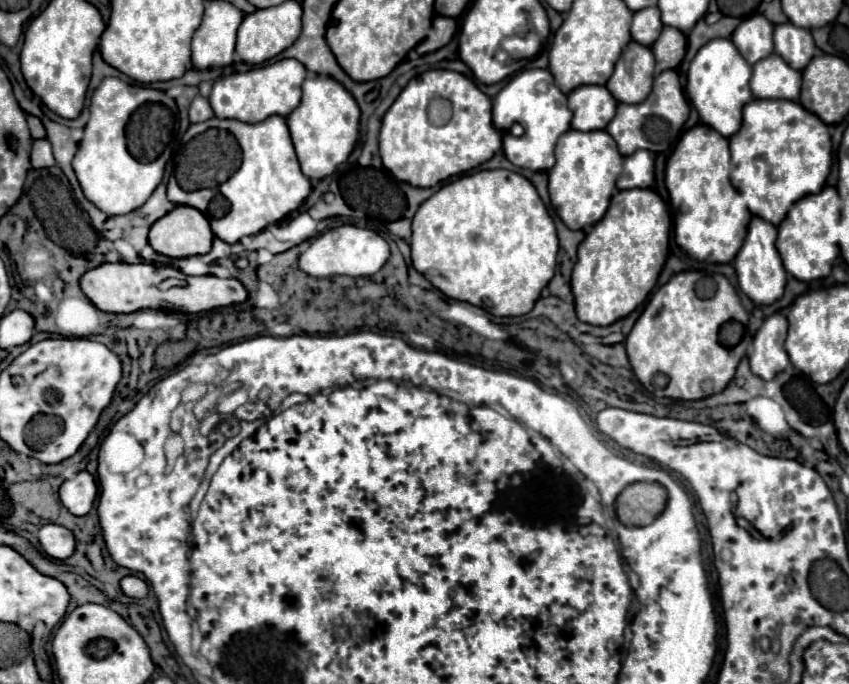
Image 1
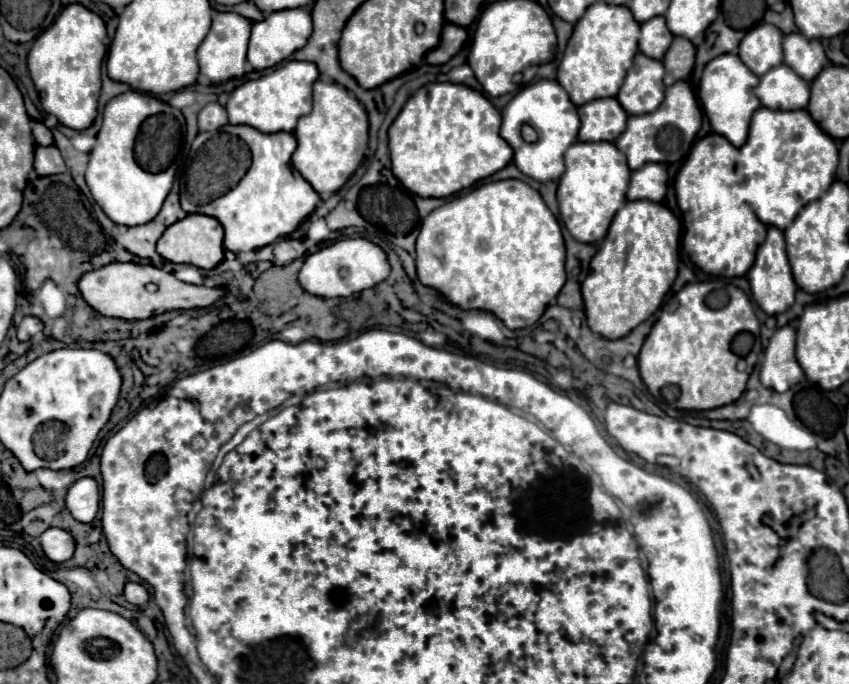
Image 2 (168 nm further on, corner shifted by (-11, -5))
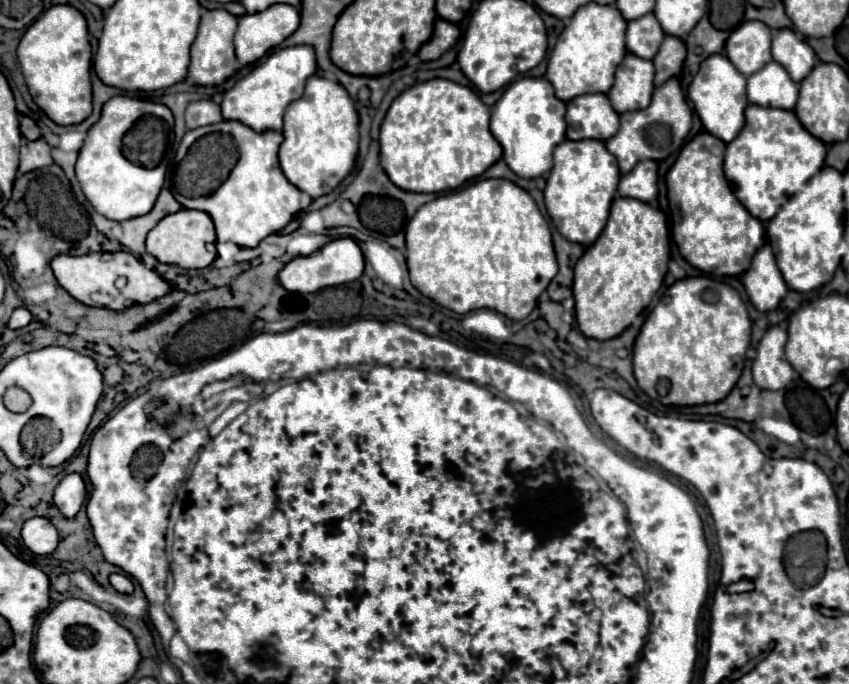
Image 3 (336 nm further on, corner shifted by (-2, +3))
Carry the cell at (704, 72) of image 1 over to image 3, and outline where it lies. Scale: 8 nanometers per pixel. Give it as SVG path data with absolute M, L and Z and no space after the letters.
M711 54L701 62L699 72L695 74L687 94L693 102L703 126L713 136L719 136L723 142L731 142L743 128L743 110L749 104L747 100L747 78L731 64L725 54Z

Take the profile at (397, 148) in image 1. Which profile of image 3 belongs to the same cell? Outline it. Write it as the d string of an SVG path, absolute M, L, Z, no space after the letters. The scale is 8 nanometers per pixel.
M445 78L419 82L401 92L385 114L379 136L381 166L395 186L409 192L443 192L459 188L467 180L481 176L503 154L503 148L499 148L499 142L489 130L489 118L489 108L471 88Z

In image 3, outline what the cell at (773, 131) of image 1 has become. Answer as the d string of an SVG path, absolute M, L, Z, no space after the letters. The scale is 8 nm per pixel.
M749 104L743 130L727 144L725 176L733 184L741 204L755 218L767 222L787 200L791 200L791 196L805 192L807 182L823 168L823 162L825 144L803 128L793 110Z

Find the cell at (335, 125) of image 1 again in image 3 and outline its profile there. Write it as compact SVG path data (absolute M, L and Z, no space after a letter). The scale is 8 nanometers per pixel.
M311 76L299 100L291 102L285 112L283 144L279 148L279 162L283 174L299 190L311 198L329 194L353 168L357 158L359 116L347 90L321 76Z

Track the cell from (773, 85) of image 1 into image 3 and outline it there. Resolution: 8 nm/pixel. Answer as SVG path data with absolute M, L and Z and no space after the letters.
M769 62L747 78L747 98L751 104L773 108L795 108L799 84L787 76L779 62Z

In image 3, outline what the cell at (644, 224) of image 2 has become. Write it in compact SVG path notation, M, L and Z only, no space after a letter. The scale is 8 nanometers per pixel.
M617 196L613 200L601 236L587 246L575 266L575 314L579 328L587 338L609 340L636 324L636 319L663 284L670 260L670 245L670 228L661 210L635 198Z

